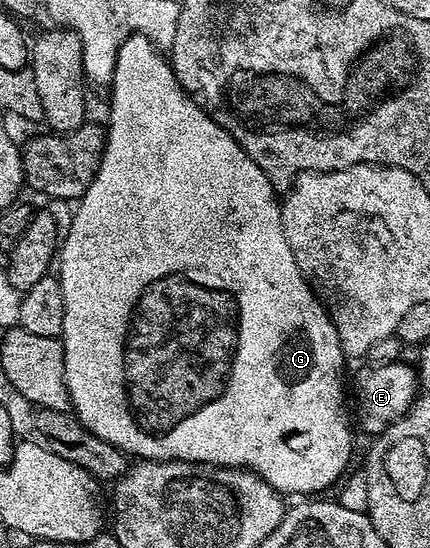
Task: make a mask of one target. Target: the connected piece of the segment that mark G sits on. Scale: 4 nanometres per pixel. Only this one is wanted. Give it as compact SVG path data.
M136 34L129 37L119 47L115 73L112 74L109 81L110 88L111 121L106 121L105 124L107 144L103 148L103 157L93 182L74 205L69 236L65 238L57 253L57 279L65 298L65 322L63 323L63 335L61 337L63 357L65 358L65 382L69 390L73 415L93 434L97 434L97 438L105 438L105 442L117 446L131 458L138 458L139 460L188 460L198 464L219 464L223 468L246 468L248 472L256 472L262 480L269 482L269 486L273 486L281 494L288 494L287 492L326 493L323 491L330 484L336 483L335 485L338 485L340 483L339 475L346 470L347 463L351 460L351 424L353 428L353 420L349 415L348 401L347 404L343 401L343 363L345 363L345 357L330 314L327 313L315 291L308 286L307 280L297 266L297 258L293 258L293 250L289 246L281 226L280 197L269 182L267 175L261 170L261 166L257 166L257 162L253 162L253 158L249 158L249 154L245 154L243 147L215 121L215 117L207 114L203 105L196 104L187 95L187 91L180 86L175 71L171 69L168 57L160 49L156 48L155 43L148 36Z

